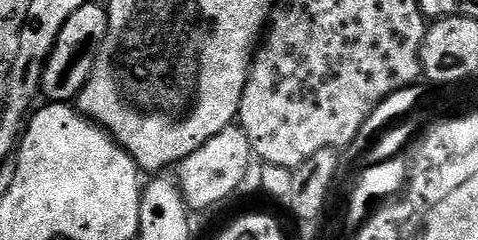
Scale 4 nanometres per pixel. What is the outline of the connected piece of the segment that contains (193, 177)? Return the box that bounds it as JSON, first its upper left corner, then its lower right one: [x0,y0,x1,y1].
[178,125,254,211]

